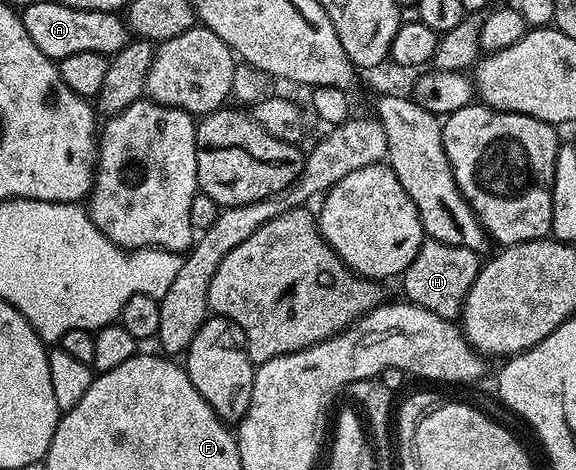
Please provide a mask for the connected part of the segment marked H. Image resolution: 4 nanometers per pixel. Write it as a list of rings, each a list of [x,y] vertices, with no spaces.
[[[425,240],[419,252],[415,252],[415,260],[411,260],[404,274],[400,275],[399,283],[405,289],[404,297],[408,301],[419,308],[427,308],[427,312],[435,312],[435,316],[457,320],[465,306],[467,292],[471,292],[471,284],[475,284],[475,276],[482,265],[479,254],[469,248]]]

